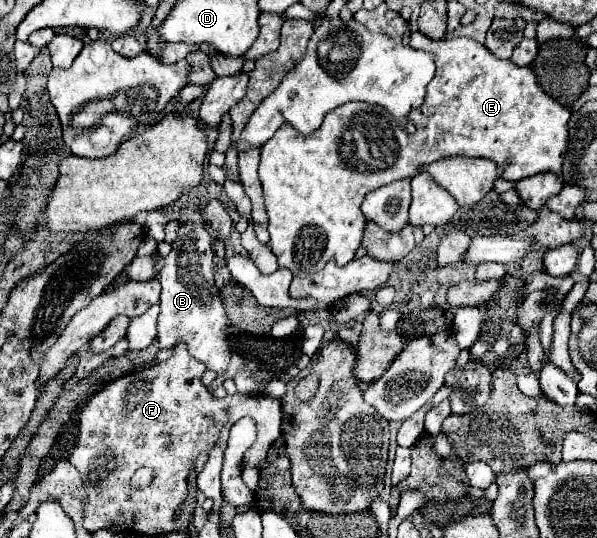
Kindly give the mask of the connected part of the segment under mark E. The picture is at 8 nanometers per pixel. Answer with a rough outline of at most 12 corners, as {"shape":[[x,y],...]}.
{"shape":[[472,38],[410,46],[410,116],[348,102],[260,148],[268,246],[348,264],[364,196],[448,156],[562,172],[570,110]]}

